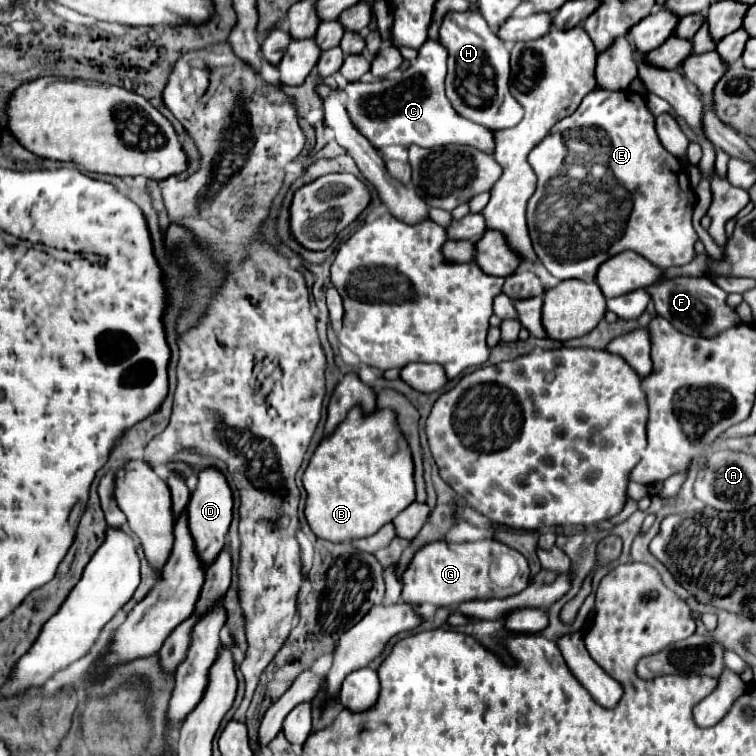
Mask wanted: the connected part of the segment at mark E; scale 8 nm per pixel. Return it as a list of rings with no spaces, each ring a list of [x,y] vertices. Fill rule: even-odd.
[[[592,90],[590,94],[586,94],[572,116],[554,124],[548,136],[538,146],[534,146],[528,162],[538,176],[536,192],[528,202],[530,238],[534,246],[542,246],[542,264],[560,282],[572,278],[592,282],[598,266],[610,258],[610,242],[612,256],[624,250],[634,250],[636,254],[650,260],[654,266],[660,266],[660,270],[666,270],[670,266],[684,266],[696,256],[694,242],[698,240],[698,234],[692,226],[696,196],[690,190],[690,180],[682,162],[662,148],[654,130],[654,116],[648,110],[646,98],[642,94],[634,90]],[[566,140],[572,142],[570,148],[578,144],[580,152],[570,152],[570,148],[566,148]],[[568,162],[574,162],[574,180],[566,172]]]

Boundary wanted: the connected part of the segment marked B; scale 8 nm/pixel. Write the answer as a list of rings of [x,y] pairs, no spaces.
[[[352,408],[336,432],[320,442],[302,482],[308,492],[306,520],[318,538],[330,542],[376,534],[416,498],[412,452],[406,438],[396,430],[396,418],[388,410],[364,416],[360,408]]]

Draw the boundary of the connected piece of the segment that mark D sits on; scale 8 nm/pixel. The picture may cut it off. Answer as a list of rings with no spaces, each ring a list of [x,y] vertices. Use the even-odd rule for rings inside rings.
[[[206,468],[200,472],[198,488],[190,498],[186,512],[188,512],[188,530],[194,538],[196,554],[200,554],[200,562],[204,566],[210,566],[226,546],[226,534],[232,522],[232,492],[228,488],[226,478],[216,468]]]

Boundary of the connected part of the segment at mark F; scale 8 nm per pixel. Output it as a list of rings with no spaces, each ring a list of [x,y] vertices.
[[[704,276],[662,278],[662,280],[654,282],[652,286],[648,286],[646,290],[652,296],[658,316],[666,318],[676,330],[680,330],[684,334],[700,334],[704,338],[712,338],[714,334],[720,334],[742,322],[738,318],[736,310],[732,310],[726,304],[728,294],[724,290],[720,290],[714,282],[710,282],[710,278],[704,278]]]

